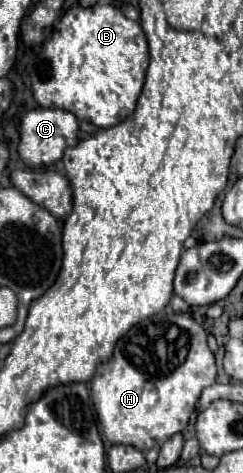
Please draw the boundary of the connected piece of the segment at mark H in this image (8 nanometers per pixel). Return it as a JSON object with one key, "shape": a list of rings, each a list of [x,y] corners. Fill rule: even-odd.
{"shape":[[[167,308],[133,326],[117,340],[113,356],[97,364],[97,372],[91,380],[91,398],[103,434],[111,444],[129,444],[141,452],[147,452],[159,448],[165,440],[187,426],[189,414],[199,402],[203,388],[211,386],[215,378],[215,356],[207,346],[207,332],[203,326],[197,324],[189,314],[179,314]]]}

